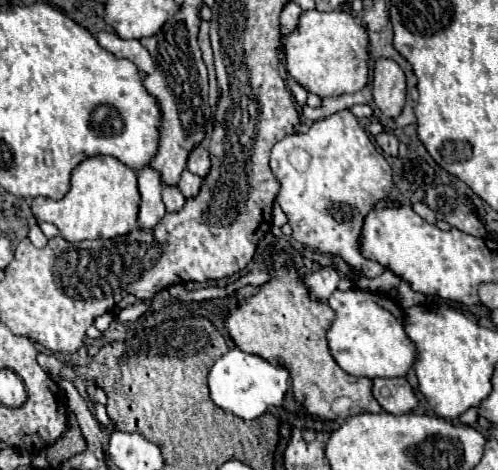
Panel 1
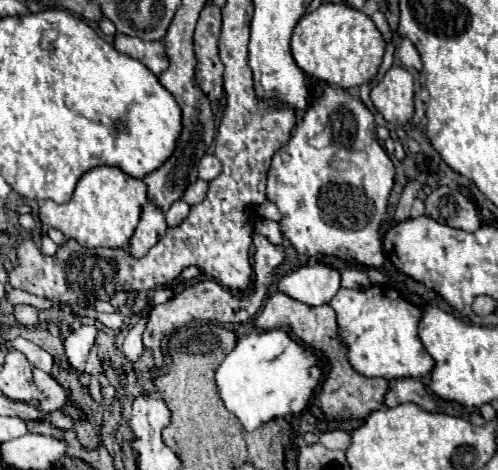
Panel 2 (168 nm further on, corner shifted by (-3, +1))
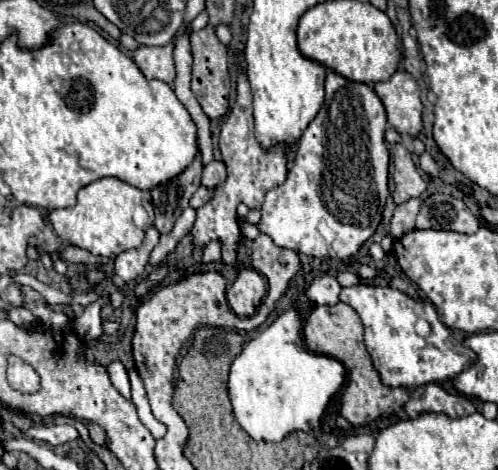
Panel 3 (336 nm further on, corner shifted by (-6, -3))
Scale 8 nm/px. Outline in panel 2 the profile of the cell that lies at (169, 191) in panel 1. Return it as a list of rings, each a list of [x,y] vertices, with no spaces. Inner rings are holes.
[[[177,200],[171,204],[171,208],[165,212],[165,220],[169,226],[177,226],[179,222],[183,222],[189,214],[189,204],[185,204],[183,200]]]

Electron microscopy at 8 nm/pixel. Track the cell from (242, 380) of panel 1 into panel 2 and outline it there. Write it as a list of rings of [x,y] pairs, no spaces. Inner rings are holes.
[[[285,330],[257,332],[237,340],[237,346],[225,356],[215,372],[215,382],[225,408],[233,412],[245,430],[255,430],[267,420],[301,412],[321,380],[321,362],[297,344]]]

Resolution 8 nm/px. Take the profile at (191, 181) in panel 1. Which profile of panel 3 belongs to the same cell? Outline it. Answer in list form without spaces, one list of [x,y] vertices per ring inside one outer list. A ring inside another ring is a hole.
[[[200,186],[200,188],[194,192],[194,196],[192,196],[192,200],[190,200],[190,206],[198,210],[198,208],[200,208],[200,206],[204,206],[210,198],[212,198],[210,190],[208,190],[208,188],[204,188],[204,186]]]

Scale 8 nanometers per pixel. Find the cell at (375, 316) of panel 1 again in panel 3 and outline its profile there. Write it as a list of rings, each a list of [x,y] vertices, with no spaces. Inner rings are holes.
[[[356,284],[350,288],[342,288],[340,300],[350,304],[362,324],[364,324],[364,342],[368,354],[374,360],[376,370],[386,386],[398,388],[418,388],[430,382],[444,382],[456,378],[464,368],[472,366],[476,354],[468,348],[452,350],[450,344],[458,344],[452,332],[440,322],[434,306],[426,298],[412,298],[390,286],[376,284]],[[426,320],[430,324],[430,334],[424,338],[416,332],[416,322]]]

